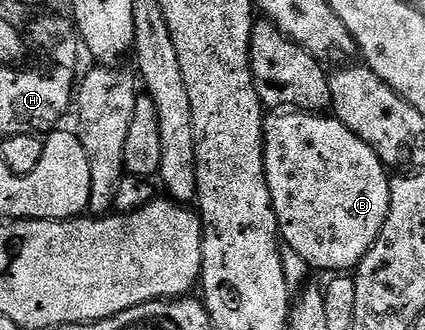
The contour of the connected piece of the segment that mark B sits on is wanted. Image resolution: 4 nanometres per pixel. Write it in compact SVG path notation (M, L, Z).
M285 110L280 114L269 114L265 117L265 173L267 174L267 186L271 190L273 209L277 215L279 236L288 249L301 255L309 264L310 269L316 271L318 268L321 272L329 272L328 274L345 274L356 269L357 265L361 263L361 259L369 253L371 246L379 238L379 234L383 230L383 222L387 222L391 176L384 162L375 154L375 150L371 150L371 146L367 146L367 142L363 142L358 136L351 134L351 130L347 130L347 126L343 126L343 122L332 115Z

